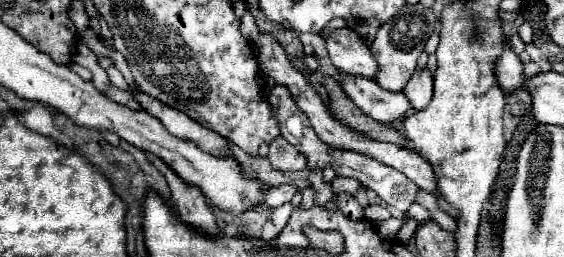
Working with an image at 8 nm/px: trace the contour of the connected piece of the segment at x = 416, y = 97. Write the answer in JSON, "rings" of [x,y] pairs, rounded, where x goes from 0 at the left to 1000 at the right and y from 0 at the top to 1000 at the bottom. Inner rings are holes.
{"rings":[[[757,265],[736,272],[722,335],[715,342],[715,366],[729,397],[732,428],[754,428],[768,381],[768,288]]]}

